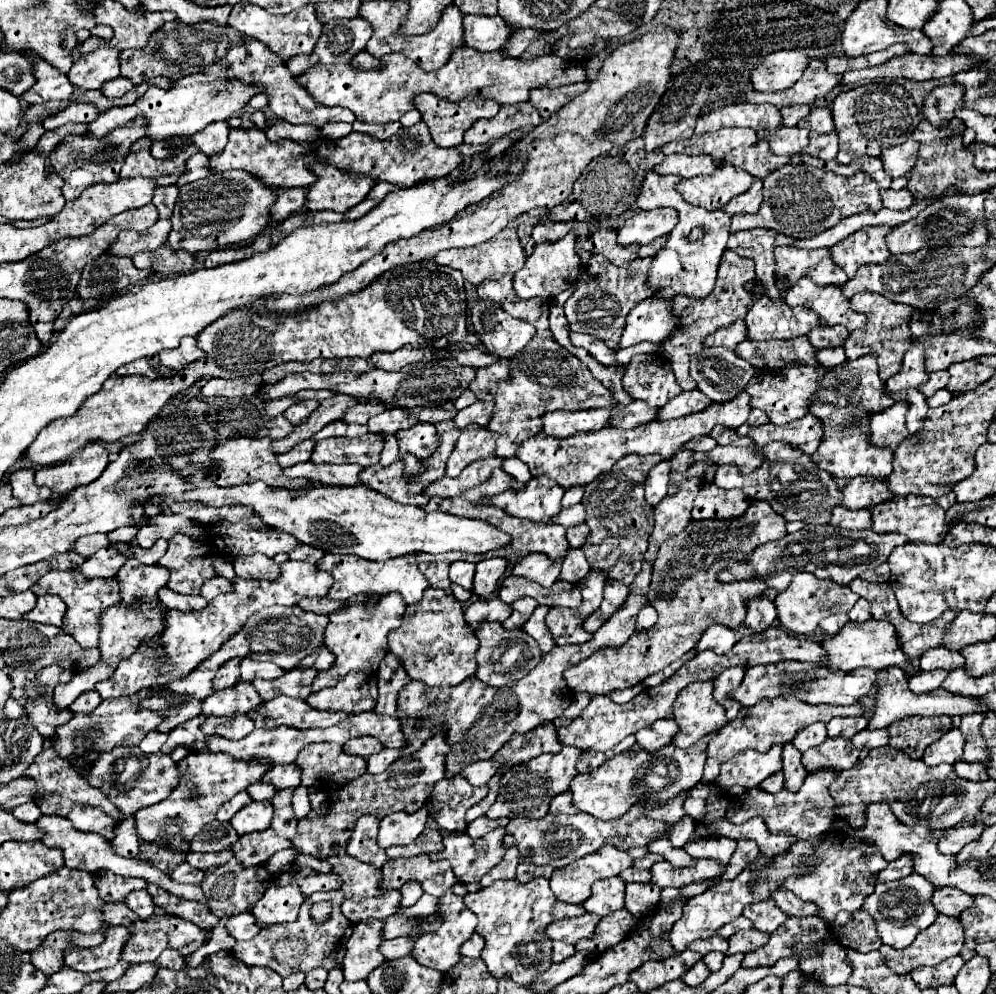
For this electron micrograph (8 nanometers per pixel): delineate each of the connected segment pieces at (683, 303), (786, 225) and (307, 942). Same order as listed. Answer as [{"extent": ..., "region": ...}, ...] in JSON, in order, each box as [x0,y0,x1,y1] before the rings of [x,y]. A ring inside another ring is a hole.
[{"extent":[661,250,755,390],"region":[[[725,250],[721,264],[719,264],[719,276],[715,282],[713,292],[707,298],[701,298],[699,302],[695,302],[695,298],[687,298],[685,294],[679,294],[679,298],[675,298],[673,302],[673,314],[677,314],[681,318],[679,326],[683,330],[673,332],[671,336],[667,336],[661,342],[661,352],[663,356],[671,362],[673,372],[679,380],[679,386],[683,390],[693,390],[697,388],[695,382],[689,376],[689,358],[693,354],[699,354],[699,350],[703,350],[703,338],[707,338],[709,334],[713,334],[715,330],[729,326],[731,322],[735,322],[737,318],[743,318],[745,312],[751,308],[753,304],[753,294],[747,292],[743,288],[745,282],[749,282],[751,278],[755,278],[755,264],[749,258],[741,258],[739,254],[735,254],[733,250]]]},{"extent":[731,164,881,240],"region":[[[785,164],[763,180],[763,202],[757,214],[735,214],[731,218],[731,232],[749,228],[767,228],[787,234],[795,240],[811,238],[827,228],[833,228],[847,216],[881,210],[879,188],[869,174],[857,172],[849,178],[825,172],[807,164]]]},{"extent":[233,890,353,976],"region":[[[341,890],[315,892],[301,906],[299,918],[295,922],[263,926],[253,940],[235,942],[233,954],[249,966],[269,966],[271,970],[275,970],[281,976],[287,976],[295,970],[309,972],[311,968],[317,968],[317,966],[327,968],[327,970],[337,968],[337,966],[341,966],[341,960],[343,960],[343,954],[345,954],[345,942],[349,940],[349,936],[353,932],[353,924],[341,914],[341,908],[339,908],[341,902],[343,902],[343,892]],[[321,900],[329,900],[333,904],[331,918],[327,918],[325,922],[315,922],[311,918],[311,906],[315,902],[321,902]]]}]

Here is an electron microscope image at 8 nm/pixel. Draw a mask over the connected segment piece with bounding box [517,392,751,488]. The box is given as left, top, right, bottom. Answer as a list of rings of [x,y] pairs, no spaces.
[[[741,392],[731,402],[711,402],[711,406],[707,406],[707,410],[701,410],[699,414],[689,414],[687,418],[677,418],[677,420],[667,420],[667,422],[655,420],[655,422],[649,422],[631,430],[605,426],[603,430],[583,432],[583,434],[569,436],[569,438],[553,438],[553,436],[537,434],[535,438],[527,438],[527,442],[521,442],[517,450],[517,458],[529,466],[533,476],[547,476],[563,488],[571,488],[575,484],[585,486],[591,480],[595,480],[599,474],[611,470],[611,466],[627,454],[639,454],[639,456],[659,454],[663,460],[669,460],[675,450],[679,450],[683,444],[687,444],[695,436],[709,434],[711,428],[717,424],[735,430],[749,416],[749,410],[751,410],[749,400],[751,400],[749,394]]]

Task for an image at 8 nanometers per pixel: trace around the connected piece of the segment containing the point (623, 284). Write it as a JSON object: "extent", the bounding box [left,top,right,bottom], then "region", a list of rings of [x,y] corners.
{"extent":[565,256,655,352],"region":[[[595,256],[589,260],[587,268],[583,268],[583,280],[577,288],[565,302],[565,316],[569,320],[569,328],[573,332],[585,332],[597,336],[615,352],[619,350],[619,338],[623,334],[623,326],[629,310],[637,302],[649,298],[655,292],[655,288],[647,286],[643,260],[633,260],[629,266],[617,268],[611,262],[597,260]]]}

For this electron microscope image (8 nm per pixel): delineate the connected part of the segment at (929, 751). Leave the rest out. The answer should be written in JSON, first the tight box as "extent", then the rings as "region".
{"extent":[923,728,963,766],"region":[[[951,728],[947,734],[943,734],[939,740],[935,740],[931,746],[925,748],[923,762],[929,766],[937,766],[941,762],[955,764],[961,760],[963,752],[963,736],[957,728]]]}

